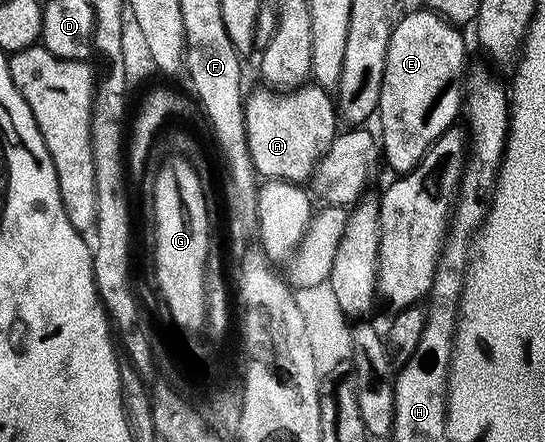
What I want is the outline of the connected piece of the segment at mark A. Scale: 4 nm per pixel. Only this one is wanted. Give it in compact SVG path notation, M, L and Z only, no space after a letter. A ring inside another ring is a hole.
M305 84L295 90L277 92L271 88L259 88L247 95L244 104L244 127L248 137L248 151L254 160L254 168L261 179L276 179L304 184L312 177L312 172L320 157L332 146L338 133L337 103L327 89L317 84Z

